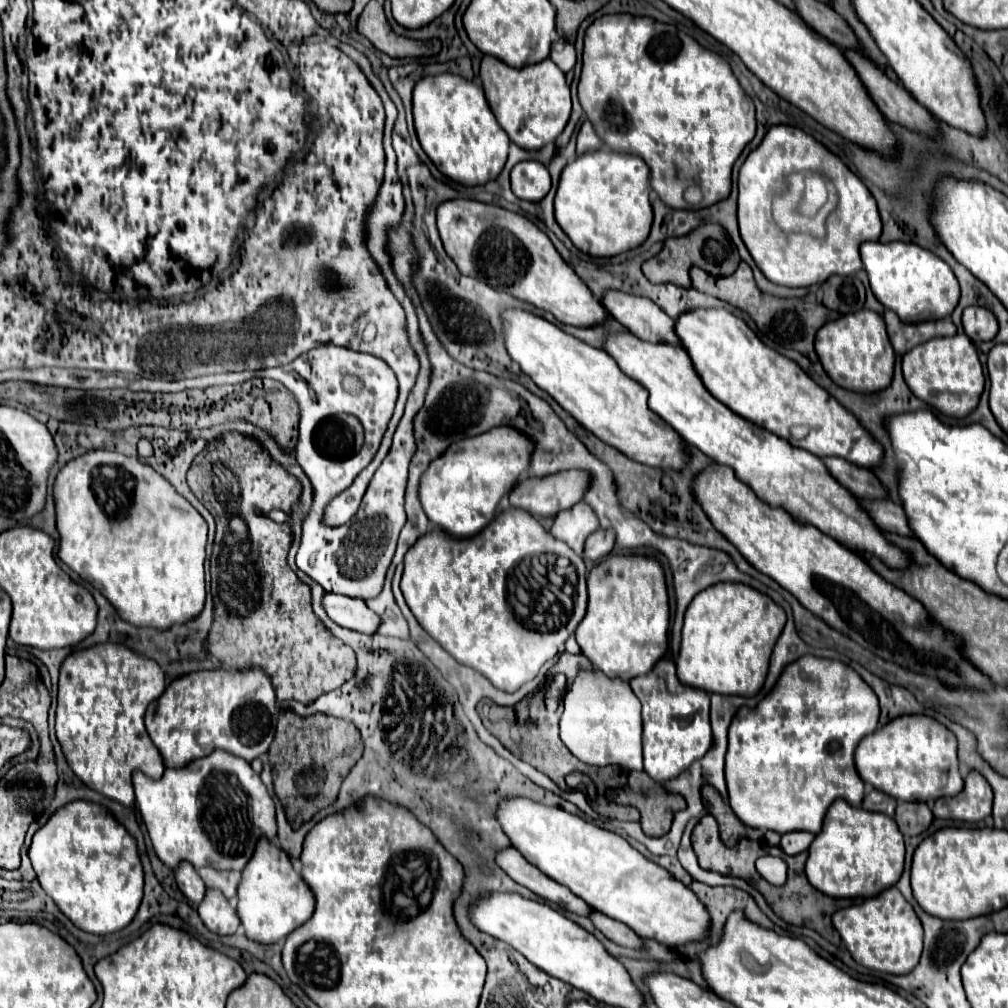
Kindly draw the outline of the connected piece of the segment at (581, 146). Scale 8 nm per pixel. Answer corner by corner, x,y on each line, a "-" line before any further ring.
584,121
584,125
578,131
578,141
576,141
576,151
578,155
586,153
586,151
596,151
602,147
602,141
598,139
598,135
594,133
592,125
588,121

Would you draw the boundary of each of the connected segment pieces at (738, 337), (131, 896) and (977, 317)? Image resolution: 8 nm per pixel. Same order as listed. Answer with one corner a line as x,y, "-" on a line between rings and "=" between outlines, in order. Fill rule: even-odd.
696,309
678,317
676,333
706,389
734,413
786,441
794,425
806,425
810,433
804,439
792,437
792,445
816,457
840,457
868,469
882,465
884,449
860,421
804,371
800,375
796,361
766,347
740,317
726,309
=
72,801
60,807
44,827
34,833
30,845
30,859
40,879
42,889
56,901
60,911
80,929
96,935
106,935
124,929
136,915
138,905
142,901
144,887
144,869
138,857
136,839
114,819
114,815
96,803
88,801
=
968,307
968,309
964,309
962,323
964,323
966,335
974,343
990,341
998,333
998,321
996,321
996,317
992,315
992,311
988,311
984,307

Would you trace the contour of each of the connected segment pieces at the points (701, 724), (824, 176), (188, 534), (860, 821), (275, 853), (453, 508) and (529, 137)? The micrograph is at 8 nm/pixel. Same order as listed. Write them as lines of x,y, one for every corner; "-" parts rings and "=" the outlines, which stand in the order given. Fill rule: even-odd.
662,657
652,671
630,679
632,691
642,703
642,747
644,771
658,783
674,779
692,761
704,757
712,745
710,729
710,695
704,689
694,689
676,677
674,661
=
774,125
768,129
764,141
754,149
738,173
738,225
744,245
748,247
754,263
764,273
764,277
776,285
786,287
810,287
824,283
830,275
852,275
862,269
858,247
864,241
878,241
880,215
872,193
866,185
822,143
814,137
806,135
802,129
790,125
-
808,171
805,179
804,197
798,212
803,215
814,215
818,207
826,201
826,181
836,185
840,205
832,211
828,219
828,235
826,239
814,239
806,233
790,233
778,231
772,219
772,195
784,189
782,177
788,173
=
92,449
80,455
78,459
70,459
56,475
54,481
54,503
56,503
56,527
60,533
60,547
58,547
58,557
70,565
82,579
98,587
104,597
118,609
120,617
136,627
158,627
158,629
168,629
174,623
186,623
190,619
196,619
204,607
206,591
204,591
204,549
206,549
206,533
208,525
204,517
182,497
176,493
176,489
160,475
156,473
150,465
140,463
136,457
126,457
116,451
108,449
=
836,799
824,819
822,831
816,835
808,849
808,881
822,893
830,897
876,897
884,889
892,887
904,869
904,837
898,825
888,815
878,815
864,811
862,807
852,807
844,799
=
258,839
258,847
242,869
238,885
238,915
244,933
260,943
278,943
312,917
314,905
314,893
302,881
302,875
294,871
288,853
270,839
=
512,425
494,427
474,439
460,439
446,449
442,459
436,459
420,483
420,501
432,525
454,537
472,537
482,531
496,515
500,499
512,491
524,473
530,469
530,451
534,443
526,433
=
484,55
480,65
480,81
498,125
518,147
528,151
540,149
546,143
556,141
556,137
564,131
572,109
570,87
564,73
550,59
514,69
500,59
492,59
492,55

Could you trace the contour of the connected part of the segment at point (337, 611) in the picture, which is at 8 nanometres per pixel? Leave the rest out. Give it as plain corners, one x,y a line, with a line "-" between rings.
328,593
324,595
324,607
330,619
334,619
340,627
346,627
352,631
376,633
376,629
382,623
382,619
372,609
368,609
366,601
362,599

